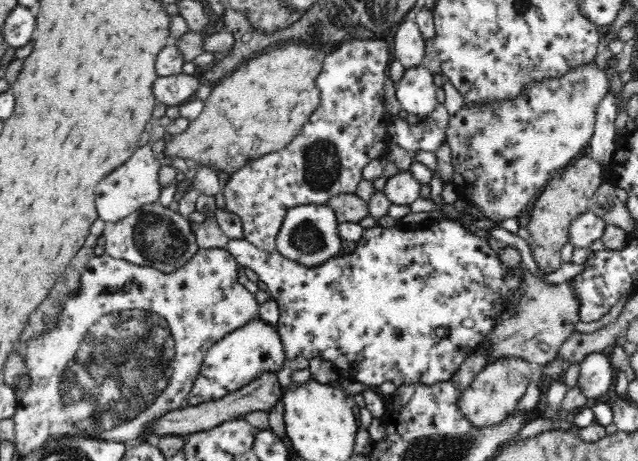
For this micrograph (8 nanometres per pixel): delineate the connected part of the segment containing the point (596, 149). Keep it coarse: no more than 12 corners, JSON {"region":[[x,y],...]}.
{"region":[[611,90],[596,109],[587,155],[610,181],[615,153],[617,97]]}

